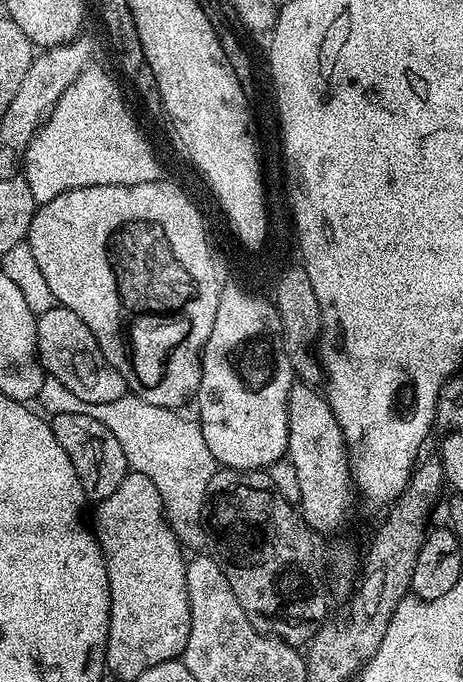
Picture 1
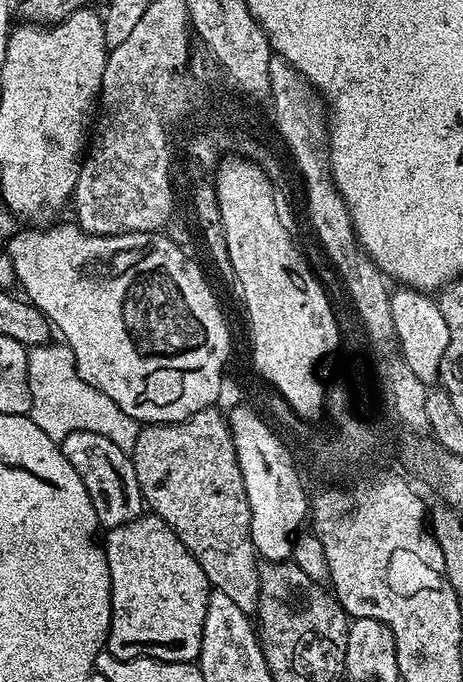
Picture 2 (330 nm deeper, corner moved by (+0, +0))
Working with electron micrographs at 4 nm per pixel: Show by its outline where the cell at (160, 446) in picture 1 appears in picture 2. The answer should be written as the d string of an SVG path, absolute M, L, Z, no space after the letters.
M49 342L28 348L28 385L32 394L32 405L28 415L36 423L38 430L46 430L46 434L50 434L52 440L59 442L66 438L66 434L90 430L90 434L102 434L102 438L110 438L110 442L114 442L118 450L127 453L131 453L134 442L138 442L138 434L142 427L140 421L130 418L130 414L126 414L122 406L115 404L111 398L106 398L102 390L94 390L90 382L81 378L74 362L74 350L70 350L68 344Z

